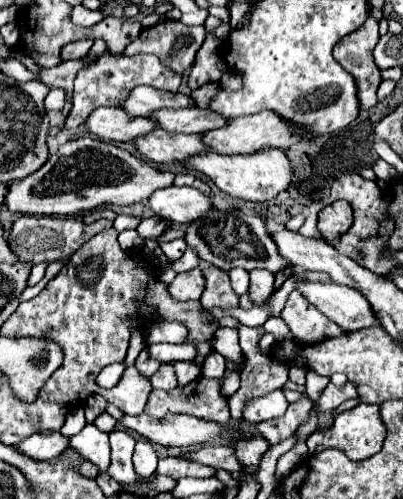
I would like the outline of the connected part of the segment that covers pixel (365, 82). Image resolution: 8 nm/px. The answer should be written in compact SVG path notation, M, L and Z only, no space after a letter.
M369 16L359 30L343 36L333 48L335 60L355 78L361 110L369 110L377 104L375 92L381 82L379 68L373 62L373 48L377 42L379 20L373 20L373 16Z

